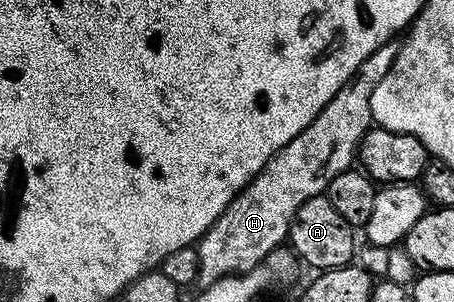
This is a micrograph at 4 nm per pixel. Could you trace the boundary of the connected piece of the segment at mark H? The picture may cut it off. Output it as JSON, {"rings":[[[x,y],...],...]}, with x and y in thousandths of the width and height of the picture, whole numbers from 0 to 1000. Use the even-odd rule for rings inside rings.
{"rings":[[[861,139],[819,166],[793,219],[740,298],[740,311],[634,470],[634,483],[617,493],[604,520],[555,589],[546,619],[518,649],[515,666],[476,722],[471,745],[445,778],[432,818],[441,881],[436,884],[438,944],[474,940],[498,914],[526,901],[544,901],[577,864],[601,821],[615,818],[637,785],[639,738],[652,722],[652,695],[678,669],[678,656],[716,639],[722,603],[740,589],[740,576],[762,570],[782,540],[789,477],[802,444],[819,421],[819,298],[837,285],[846,245],[863,219],[877,175],[877,146]]]}

